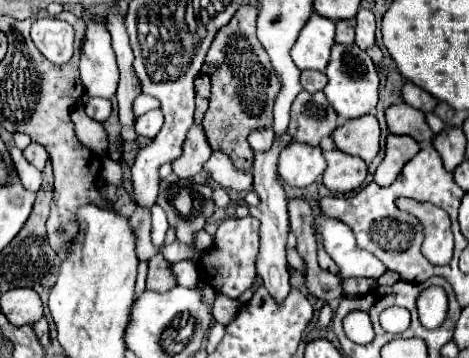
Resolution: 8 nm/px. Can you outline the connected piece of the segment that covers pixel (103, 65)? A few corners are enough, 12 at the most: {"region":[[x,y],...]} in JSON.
{"region":[[86,25],[80,75],[86,95],[112,99],[118,65],[110,31]]}

